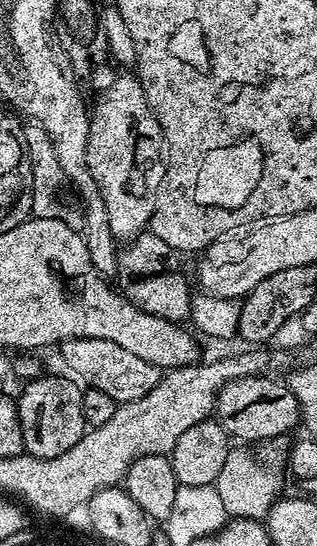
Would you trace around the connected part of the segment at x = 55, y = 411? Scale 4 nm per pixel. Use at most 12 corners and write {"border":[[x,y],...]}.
{"border":[[44,373],[22,383],[24,451],[69,452],[89,427],[84,387]]}

